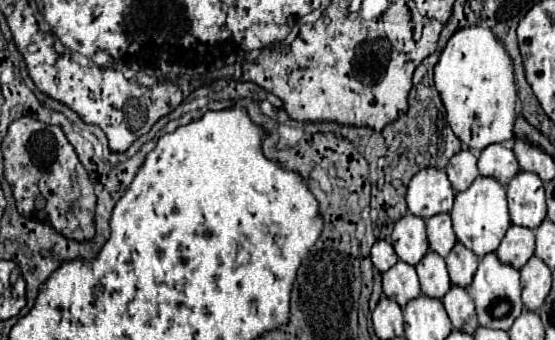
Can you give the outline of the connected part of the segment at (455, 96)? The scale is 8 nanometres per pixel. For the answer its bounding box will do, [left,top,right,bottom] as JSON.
[434,27,516,149]

